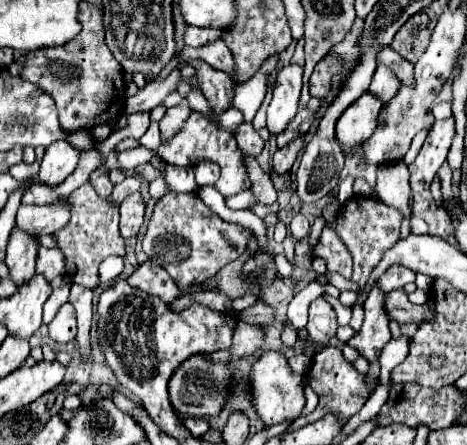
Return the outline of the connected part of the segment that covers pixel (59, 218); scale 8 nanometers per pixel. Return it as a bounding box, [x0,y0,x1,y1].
[16,197,68,233]

